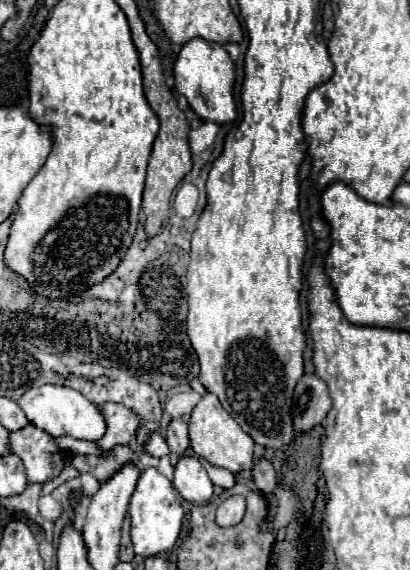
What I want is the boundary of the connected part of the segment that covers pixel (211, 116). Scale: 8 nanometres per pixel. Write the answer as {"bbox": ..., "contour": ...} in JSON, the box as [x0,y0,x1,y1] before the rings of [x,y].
{"bbox":[173,37,237,123],"contour":[[[201,37],[189,39],[175,63],[173,63],[173,77],[175,77],[175,89],[187,97],[191,109],[203,119],[213,123],[233,123],[237,119],[237,107],[233,103],[233,61],[229,59],[229,53],[219,45],[205,41]]]}

